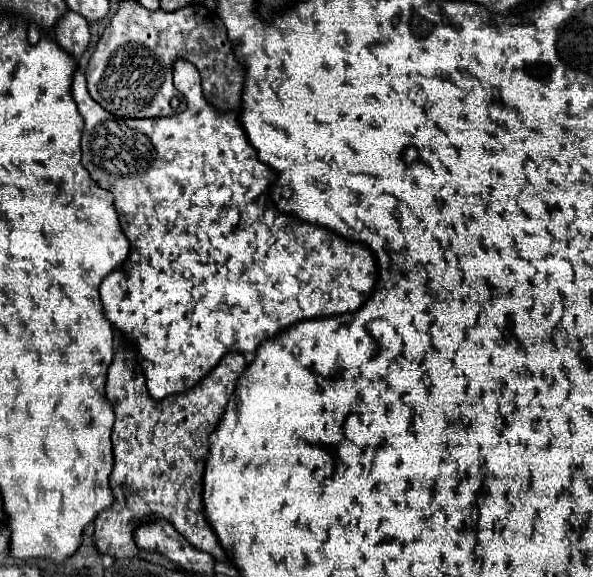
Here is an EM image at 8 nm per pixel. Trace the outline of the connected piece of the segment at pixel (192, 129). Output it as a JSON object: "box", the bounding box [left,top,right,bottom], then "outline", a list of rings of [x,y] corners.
{"box":[72,60,378,400],"outline":[[[178,60],[178,64],[174,64],[174,86],[184,94],[184,98],[188,102],[188,108],[182,114],[174,114],[168,118],[125,119],[110,116],[110,112],[106,112],[98,102],[90,100],[90,94],[86,90],[86,78],[80,70],[76,72],[74,82],[72,82],[72,94],[78,104],[80,114],[84,118],[82,164],[100,188],[112,192],[120,228],[130,242],[130,254],[128,254],[126,262],[122,264],[122,268],[112,272],[99,288],[102,310],[106,314],[106,320],[112,324],[112,328],[116,328],[122,336],[126,336],[126,340],[136,348],[136,362],[142,368],[148,392],[154,400],[164,400],[166,396],[180,394],[180,392],[194,388],[214,368],[214,364],[218,364],[218,360],[226,352],[240,352],[240,354],[256,352],[258,344],[262,344],[264,340],[270,340],[270,336],[276,336],[278,332],[282,332],[282,328],[288,328],[296,322],[356,312],[368,300],[370,292],[374,290],[374,282],[376,282],[376,274],[378,274],[374,256],[370,250],[366,250],[366,246],[348,242],[342,236],[338,236],[322,226],[314,226],[314,224],[306,224],[304,220],[296,220],[296,216],[280,214],[274,208],[268,194],[270,194],[270,186],[276,180],[276,174],[256,158],[254,148],[246,140],[246,134],[236,120],[236,112],[222,114],[216,108],[210,108],[210,104],[202,96],[201,77],[195,66],[186,64],[186,60]]]}

